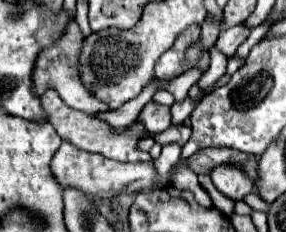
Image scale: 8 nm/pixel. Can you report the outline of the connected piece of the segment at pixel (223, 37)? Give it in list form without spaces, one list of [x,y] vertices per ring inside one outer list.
[[[232,26],[232,30],[220,32],[218,42],[216,42],[218,50],[226,56],[234,56],[236,48],[248,38],[248,32],[250,32],[250,28],[246,28],[246,26]]]

